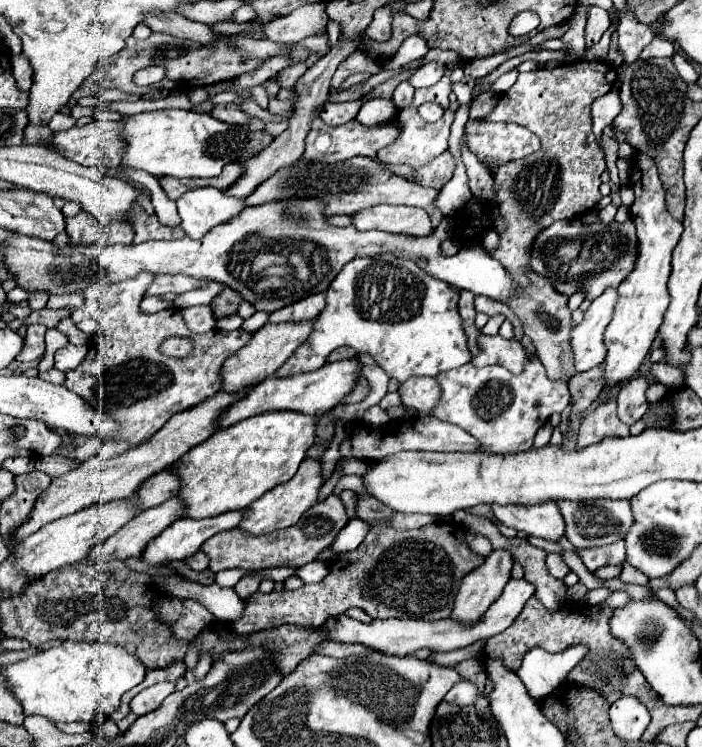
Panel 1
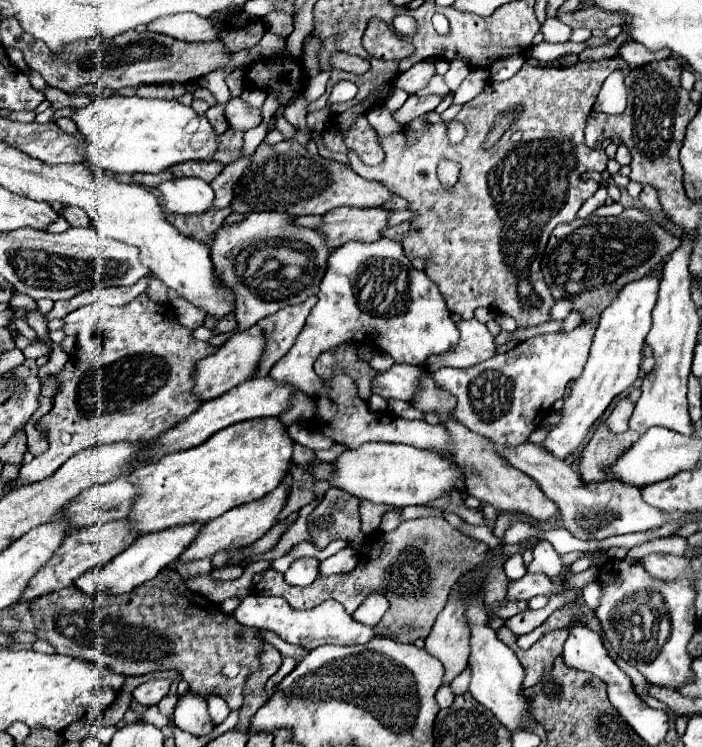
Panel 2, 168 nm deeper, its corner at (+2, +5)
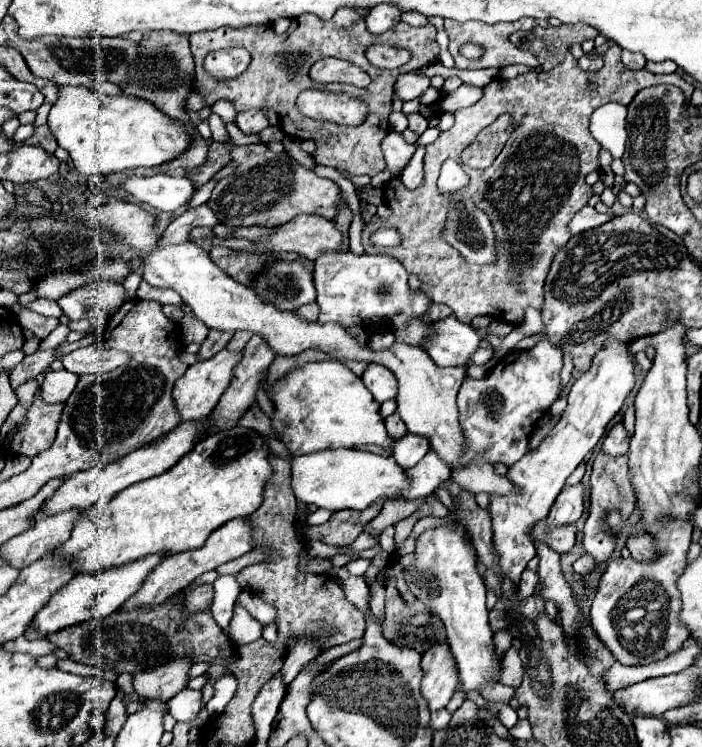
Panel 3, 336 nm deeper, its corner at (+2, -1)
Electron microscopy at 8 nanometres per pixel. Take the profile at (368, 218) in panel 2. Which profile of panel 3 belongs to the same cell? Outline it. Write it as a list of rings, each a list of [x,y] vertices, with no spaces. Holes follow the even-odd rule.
[[[296,216],[296,220],[290,220],[288,224],[282,224],[276,234],[266,238],[258,244],[264,252],[296,252],[308,260],[316,260],[324,252],[340,252],[344,244],[344,234],[338,228],[334,220],[328,220],[324,216]]]

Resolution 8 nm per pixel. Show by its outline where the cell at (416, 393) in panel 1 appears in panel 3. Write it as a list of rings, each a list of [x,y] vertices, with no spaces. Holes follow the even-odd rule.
[[[370,364],[366,368],[366,372],[362,374],[362,382],[372,392],[374,400],[378,400],[380,404],[386,402],[386,400],[394,400],[396,394],[398,394],[396,376],[380,364]]]

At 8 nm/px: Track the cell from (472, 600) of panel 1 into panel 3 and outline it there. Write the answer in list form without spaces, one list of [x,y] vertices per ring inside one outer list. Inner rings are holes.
[[[448,640],[434,642],[422,654],[424,680],[422,680],[422,696],[428,700],[430,710],[446,708],[454,688],[458,686],[458,666],[452,656]]]

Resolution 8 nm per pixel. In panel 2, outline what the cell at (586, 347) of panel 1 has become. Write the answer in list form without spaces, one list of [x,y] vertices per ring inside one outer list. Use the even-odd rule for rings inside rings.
[[[582,324],[570,334],[542,334],[476,366],[440,368],[434,372],[434,380],[458,398],[454,410],[458,422],[500,446],[520,446],[542,426],[552,404],[564,396],[568,382],[582,374],[594,330],[594,324]]]

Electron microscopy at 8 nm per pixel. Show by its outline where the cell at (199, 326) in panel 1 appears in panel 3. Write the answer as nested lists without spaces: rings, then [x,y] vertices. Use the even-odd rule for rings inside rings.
[[[184,314],[182,320],[180,320],[180,326],[182,326],[182,336],[184,336],[184,342],[202,342],[208,334],[208,328],[204,322],[196,320],[196,316],[192,314]]]

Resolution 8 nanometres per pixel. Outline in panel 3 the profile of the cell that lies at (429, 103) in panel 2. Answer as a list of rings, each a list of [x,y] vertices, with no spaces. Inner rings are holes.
[[[462,84],[456,92],[448,94],[446,98],[442,98],[440,102],[436,104],[430,104],[430,106],[422,106],[420,108],[420,114],[422,116],[432,116],[434,112],[456,112],[460,108],[466,108],[466,106],[472,106],[476,104],[476,100],[480,100],[480,94],[482,94],[482,88],[476,88],[476,86],[468,86],[468,84]]]

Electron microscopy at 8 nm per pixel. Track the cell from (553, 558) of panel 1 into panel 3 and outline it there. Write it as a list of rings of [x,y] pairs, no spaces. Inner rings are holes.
[[[526,568],[526,570],[522,572],[520,584],[518,584],[518,588],[520,588],[518,598],[520,598],[520,600],[528,598],[528,596],[530,596],[530,592],[536,588],[536,584],[538,584],[538,580],[536,580],[536,572],[532,572],[532,570],[528,570],[528,568]]]

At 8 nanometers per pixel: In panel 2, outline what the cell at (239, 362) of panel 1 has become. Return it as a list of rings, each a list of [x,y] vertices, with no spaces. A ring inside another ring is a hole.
[[[252,326],[244,332],[234,334],[214,354],[210,354],[210,356],[202,358],[200,362],[196,362],[196,368],[194,368],[194,394],[198,394],[198,400],[200,402],[214,400],[214,398],[226,394],[228,390],[232,390],[234,386],[238,386],[240,382],[252,378],[258,370],[262,350],[264,350],[264,334],[258,326]]]

